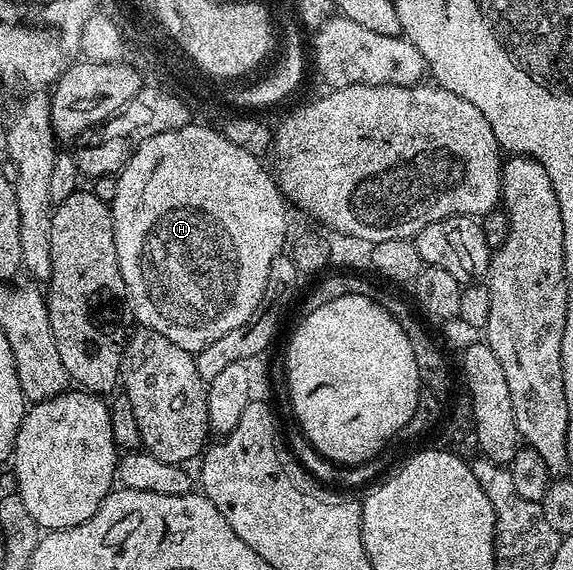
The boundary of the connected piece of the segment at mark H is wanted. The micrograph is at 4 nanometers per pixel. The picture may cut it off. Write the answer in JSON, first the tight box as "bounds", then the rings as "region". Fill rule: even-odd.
{"bounds":[112,123,288,355],"region":[[[191,123],[173,129],[164,131],[160,135],[152,135],[136,147],[136,151],[126,164],[122,166],[117,174],[118,186],[116,195],[112,202],[114,211],[114,234],[116,235],[116,259],[120,263],[120,275],[124,279],[126,288],[125,300],[128,302],[129,312],[139,322],[137,323],[143,329],[151,329],[164,339],[172,339],[176,347],[184,347],[184,351],[195,355],[202,352],[204,347],[216,343],[228,331],[236,331],[248,320],[255,316],[254,312],[259,312],[262,296],[268,283],[268,271],[270,265],[283,252],[284,246],[288,241],[288,226],[286,227],[286,209],[288,202],[282,196],[281,189],[273,172],[270,173],[261,165],[259,154],[249,153],[244,147],[238,147],[228,139],[225,132],[209,129],[206,125],[197,125]]]}

